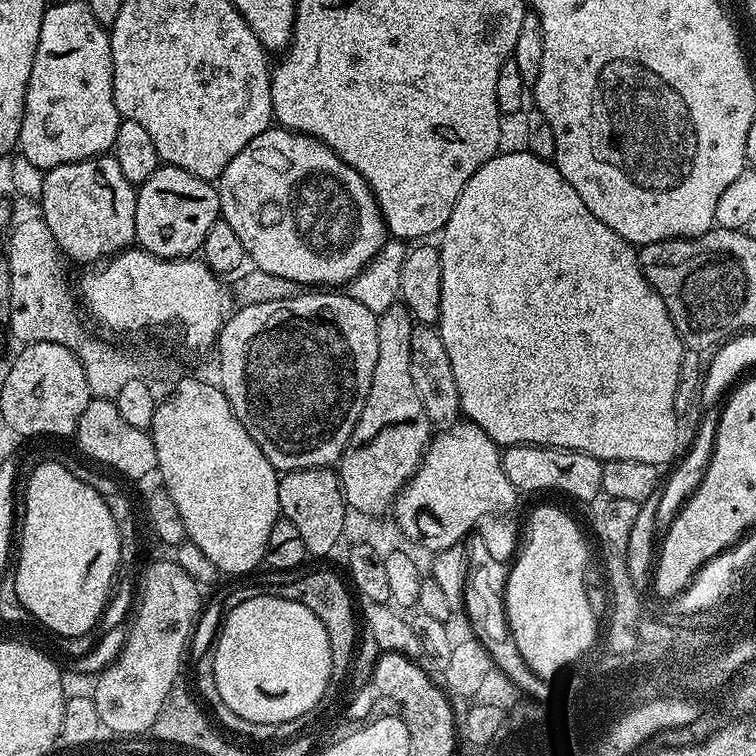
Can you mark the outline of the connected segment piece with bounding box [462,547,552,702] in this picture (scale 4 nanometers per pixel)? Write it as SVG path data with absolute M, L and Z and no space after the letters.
M473 547L468 558L468 577L464 587L462 612L463 615L468 615L468 624L472 627L471 635L485 648L486 654L492 660L492 667L506 674L525 697L544 702L552 696L552 688L548 685L551 683L545 677L534 674L534 670L530 670L526 658L522 658L522 653L518 650L518 642L514 642L514 634L508 625L508 611L504 608L504 589L508 587L508 573L505 561L494 558L492 550Z

